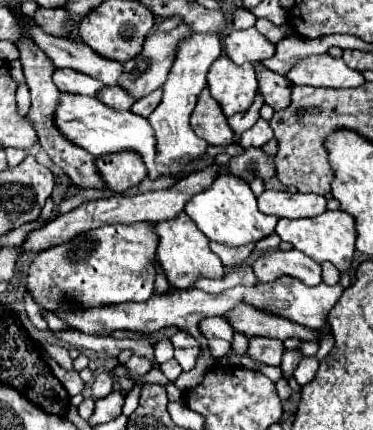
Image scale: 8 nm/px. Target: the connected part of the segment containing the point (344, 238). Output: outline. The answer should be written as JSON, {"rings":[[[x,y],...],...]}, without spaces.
{"rings":[[[336,210],[336,212],[324,212],[314,218],[298,218],[298,220],[286,220],[282,218],[276,226],[276,232],[282,240],[290,242],[296,250],[310,256],[314,262],[332,262],[340,272],[350,270],[352,256],[354,256],[354,242],[356,242],[356,220],[348,212]]]}

